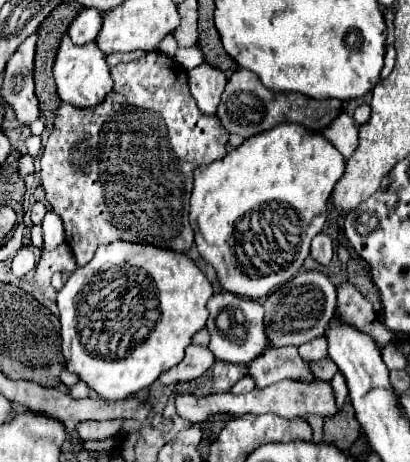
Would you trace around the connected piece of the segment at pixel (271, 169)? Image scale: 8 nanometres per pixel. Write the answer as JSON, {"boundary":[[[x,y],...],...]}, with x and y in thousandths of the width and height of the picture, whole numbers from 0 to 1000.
{"boundary":[[[712,266],[673,271],[668,279],[654,279],[649,288],[629,288],[624,297],[600,301],[585,318],[566,323],[551,340],[527,344],[512,357],[488,357],[478,370],[471,370],[473,400],[468,426],[463,426],[463,487],[468,487],[473,504],[478,504],[473,522],[478,522],[483,548],[527,582],[541,621],[551,630],[571,634],[571,639],[590,639],[590,643],[610,643],[610,647],[639,647],[639,643],[659,639],[663,630],[673,630],[698,608],[717,604],[722,591],[737,578],[737,565],[751,556],[761,513],[780,504],[780,496],[785,496],[785,487],[795,478],[795,461],[790,457],[795,457],[800,426],[805,426],[820,392],[834,379],[839,379],[839,340],[829,340],[829,327],[795,297],[785,297],[785,288],[761,288],[761,284],[741,279],[737,271],[712,271]]]}

